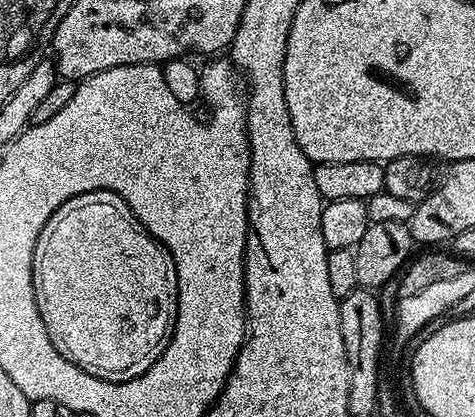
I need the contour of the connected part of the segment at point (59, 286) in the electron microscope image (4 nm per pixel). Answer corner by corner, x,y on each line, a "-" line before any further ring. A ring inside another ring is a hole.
110,190
87,192
67,200
54,212
51,220
43,224
43,232
39,232
39,240
35,240
33,253
33,291
39,316
43,320
43,328
47,328
51,344
55,344
55,348
64,358
71,360
76,366
81,366
83,372
91,372
91,376
99,376
99,380
108,382
131,382
148,375
151,370
149,361
158,357
159,351
172,335
177,321
177,273
169,249
155,241
145,231
141,221
133,215
129,205

